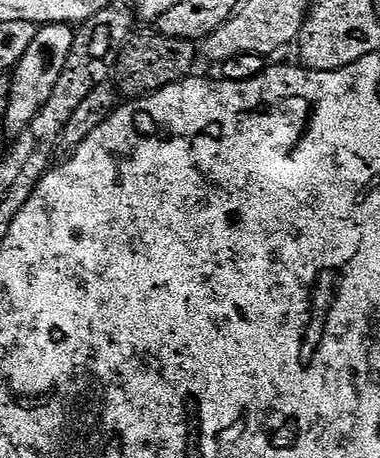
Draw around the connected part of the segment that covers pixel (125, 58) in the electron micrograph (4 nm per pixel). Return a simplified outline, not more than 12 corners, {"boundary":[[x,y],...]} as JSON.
{"boundary":[[130,35],[114,66],[134,101],[193,74],[197,46]]}

